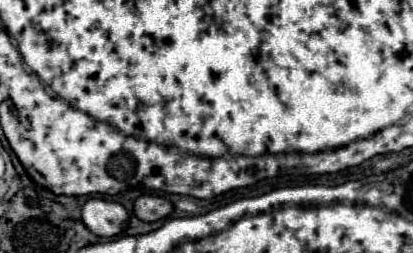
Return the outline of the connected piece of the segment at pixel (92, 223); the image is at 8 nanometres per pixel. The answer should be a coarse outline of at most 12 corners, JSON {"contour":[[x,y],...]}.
{"contour":[[91,198],[83,222],[97,236],[117,236],[129,214],[123,204]]}

